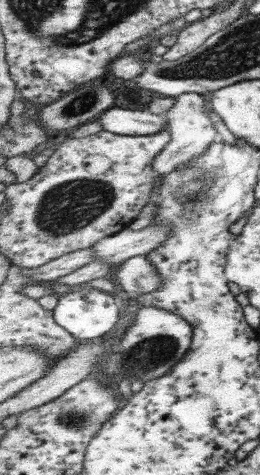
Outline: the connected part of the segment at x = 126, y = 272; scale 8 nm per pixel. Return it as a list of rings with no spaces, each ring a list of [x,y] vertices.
[[[147,255],[134,256],[115,265],[110,279],[119,284],[128,294],[147,294],[161,288],[163,277]]]

